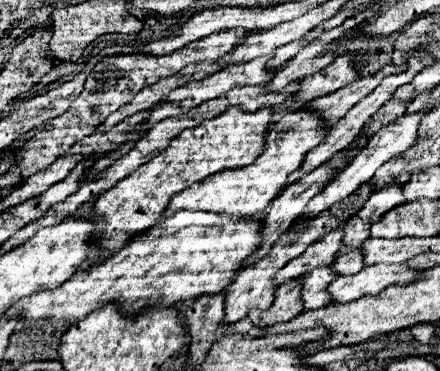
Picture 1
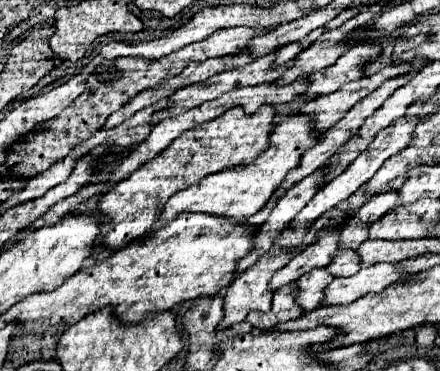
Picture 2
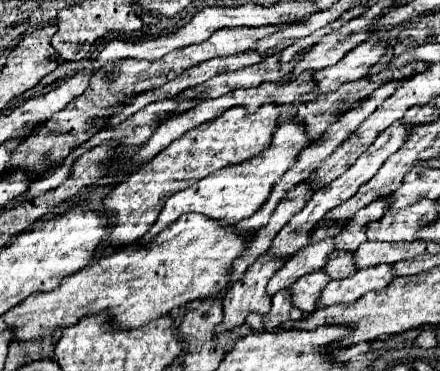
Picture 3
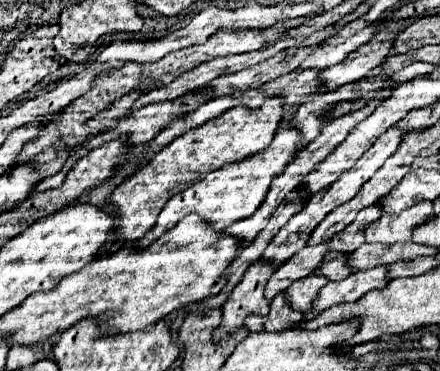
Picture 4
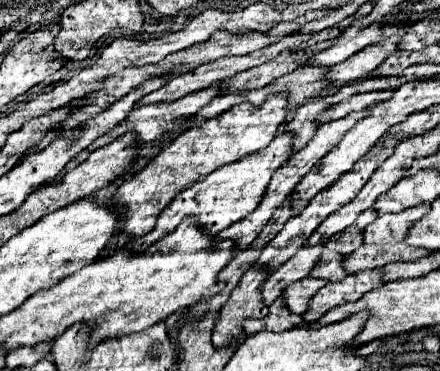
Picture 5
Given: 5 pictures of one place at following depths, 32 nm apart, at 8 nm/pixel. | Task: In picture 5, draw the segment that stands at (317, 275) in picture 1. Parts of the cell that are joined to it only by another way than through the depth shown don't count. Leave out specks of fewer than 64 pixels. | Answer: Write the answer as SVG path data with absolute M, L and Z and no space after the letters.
M316 278L298 280L296 284L290 284L288 288L284 288L284 292L282 292L284 304L290 308L290 312L302 314L302 312L306 312L310 298L312 298L322 286L326 286L326 280L316 280Z

